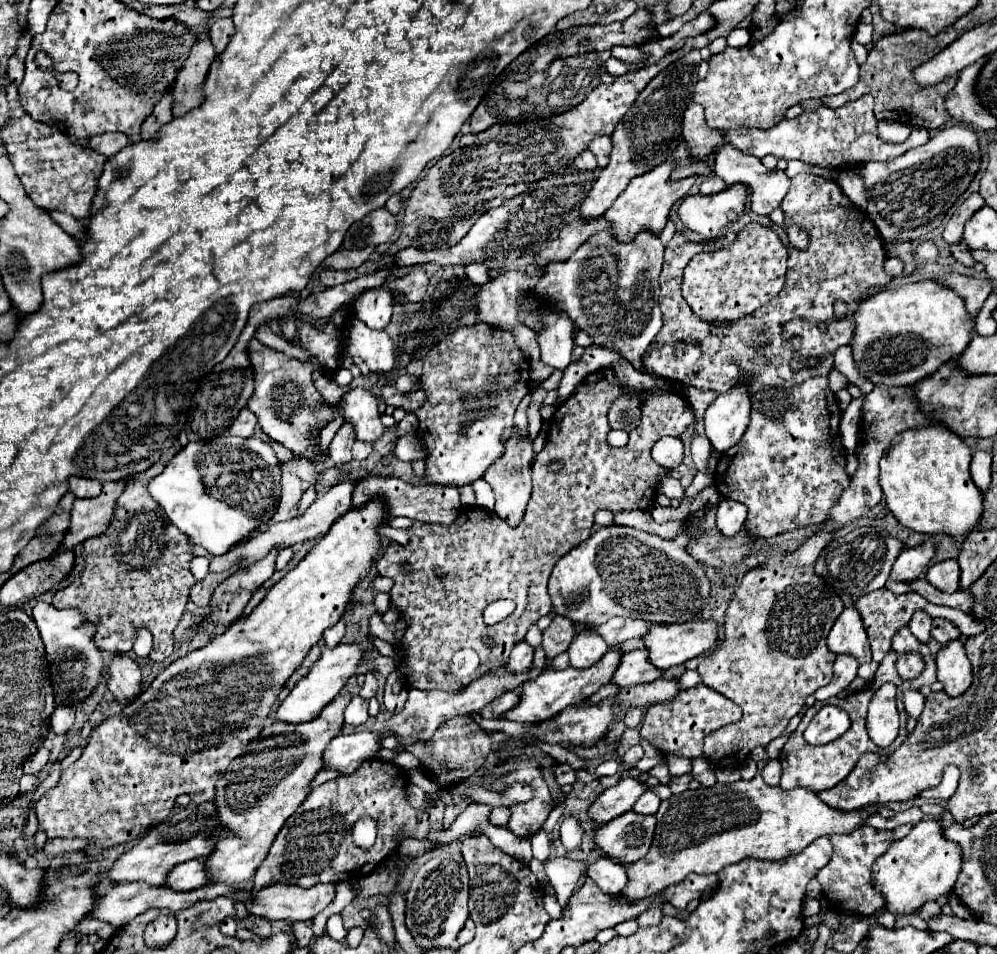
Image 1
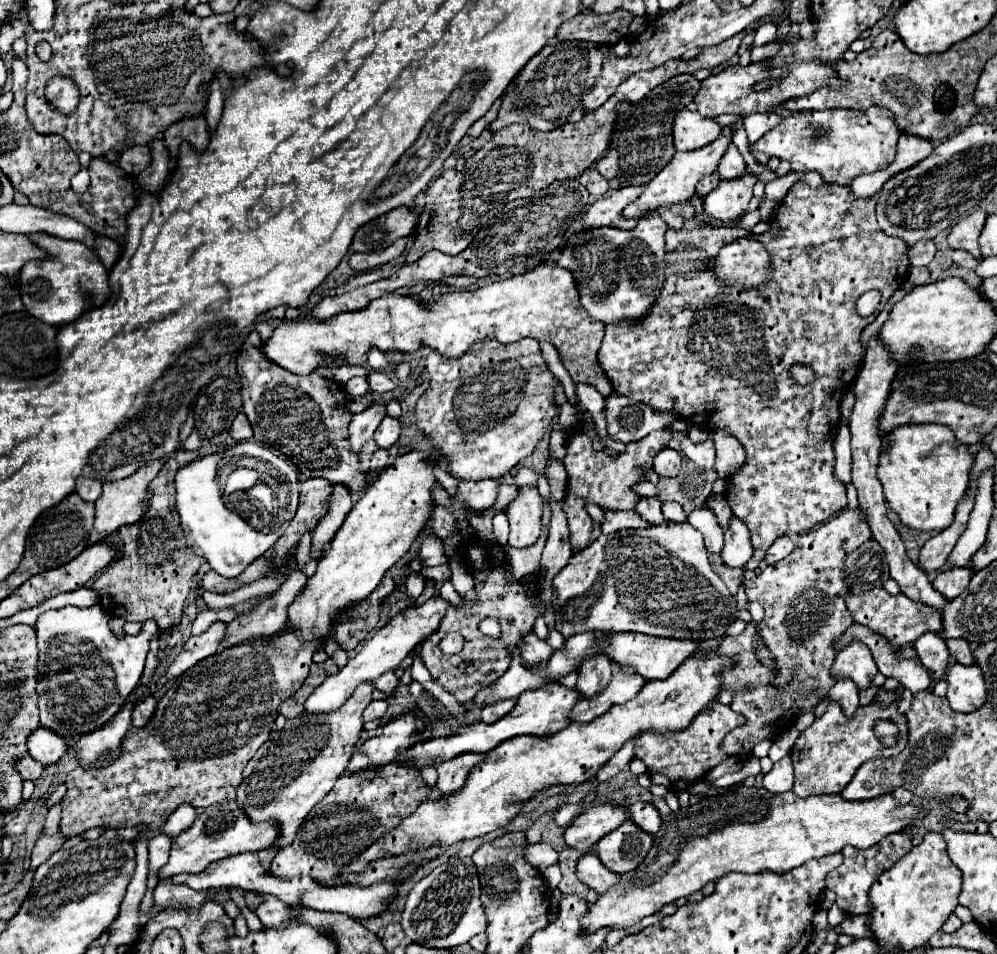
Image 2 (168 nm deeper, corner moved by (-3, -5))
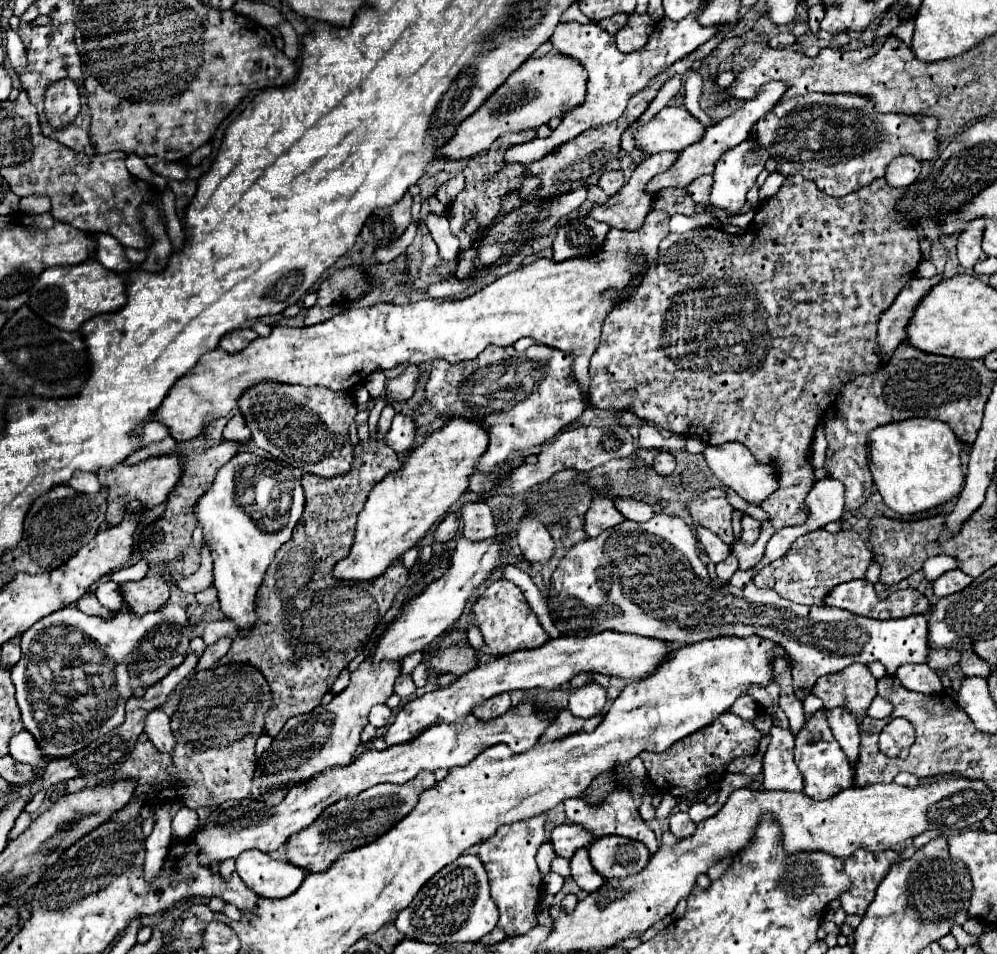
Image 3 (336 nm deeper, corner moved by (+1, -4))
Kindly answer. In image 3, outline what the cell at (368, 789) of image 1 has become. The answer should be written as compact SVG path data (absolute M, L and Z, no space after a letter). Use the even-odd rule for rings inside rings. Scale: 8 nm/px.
M420 772L416 778L412 778L406 784L376 784L354 798L342 798L334 802L306 830L300 830L300 834L294 834L292 838L288 838L286 860L308 872L328 870L328 866L340 854L360 848L364 844L370 844L386 830L390 830L396 822L400 822L416 806L418 796L424 790L432 788L434 784L436 784L436 778L432 772ZM366 804L380 804L380 806L366 810Z

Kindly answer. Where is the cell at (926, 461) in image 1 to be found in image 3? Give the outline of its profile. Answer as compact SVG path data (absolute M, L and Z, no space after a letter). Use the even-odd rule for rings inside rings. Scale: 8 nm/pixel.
M914 418L886 424L870 434L870 472L884 504L902 514L918 514L944 506L962 492L964 472L960 462L960 442L952 428L940 420Z

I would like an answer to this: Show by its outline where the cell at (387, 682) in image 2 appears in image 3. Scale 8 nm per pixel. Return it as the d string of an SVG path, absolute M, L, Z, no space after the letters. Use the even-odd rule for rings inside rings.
M400 674L400 676L396 678L394 692L396 692L398 696L402 696L402 698L404 698L404 696L410 696L414 690L416 690L416 686L414 686L410 674Z

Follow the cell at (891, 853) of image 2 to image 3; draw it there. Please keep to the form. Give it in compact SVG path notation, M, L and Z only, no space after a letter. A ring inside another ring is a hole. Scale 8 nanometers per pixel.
M856 850L844 860L844 870L852 882L852 886L838 898L840 906L846 914L862 916L868 902L874 898L876 886L892 866L902 856L896 850L882 850L882 852L866 852Z

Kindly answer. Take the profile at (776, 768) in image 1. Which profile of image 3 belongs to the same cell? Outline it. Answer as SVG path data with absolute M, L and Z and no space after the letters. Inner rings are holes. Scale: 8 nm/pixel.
M772 726L770 744L764 754L764 782L766 790L802 790L802 774L794 764L794 734L790 730Z

